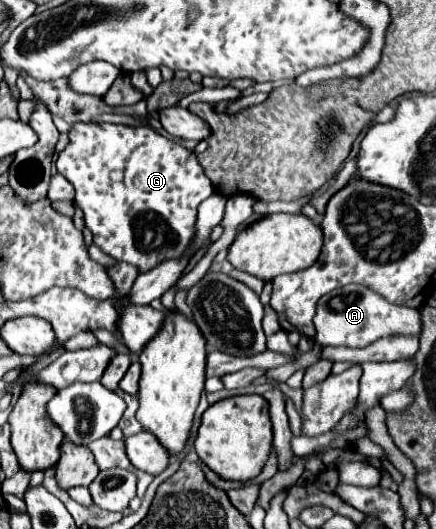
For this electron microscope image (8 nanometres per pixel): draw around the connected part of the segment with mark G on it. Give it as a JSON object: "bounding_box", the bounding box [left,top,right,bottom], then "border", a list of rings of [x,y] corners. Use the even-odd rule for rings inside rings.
{"bounding_box":[55,121,215,273],"border":[[[77,121],[69,131],[69,145],[57,153],[55,167],[75,187],[75,203],[85,213],[85,225],[91,229],[95,245],[117,261],[137,265],[141,273],[165,259],[179,257],[187,249],[195,233],[197,207],[215,191],[193,151],[142,125],[133,128]]]}

